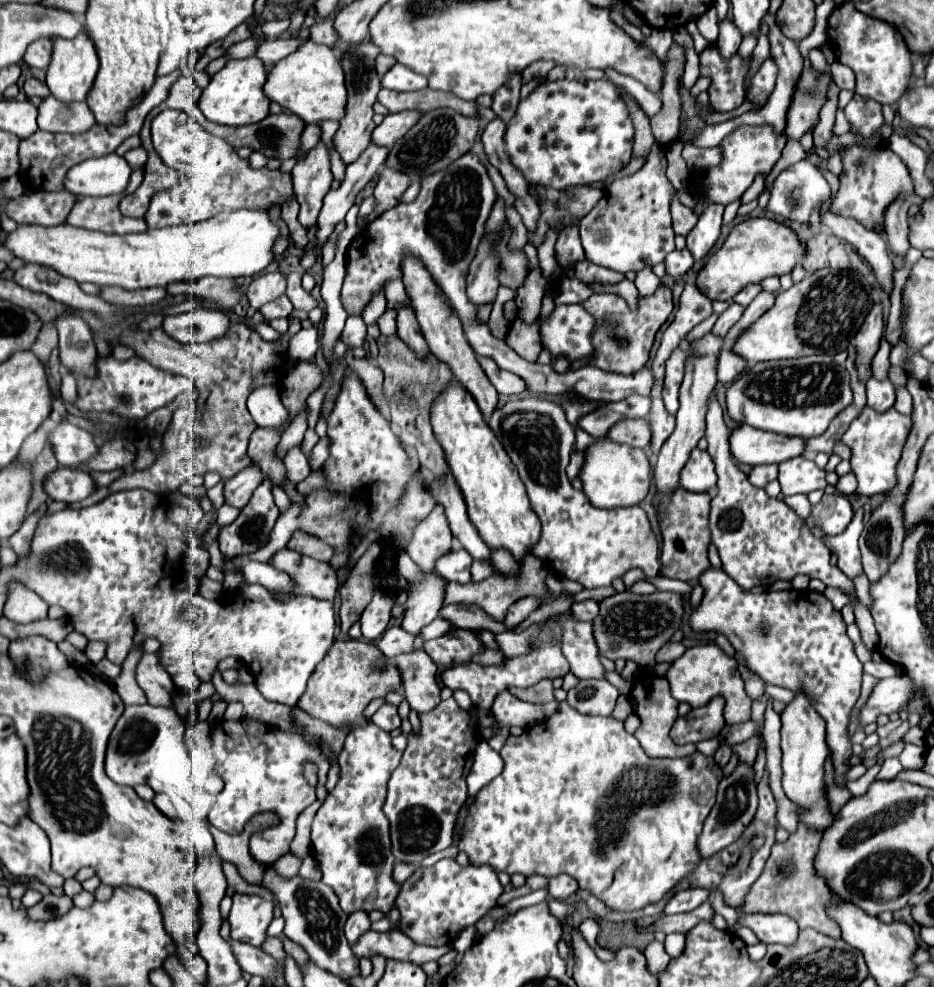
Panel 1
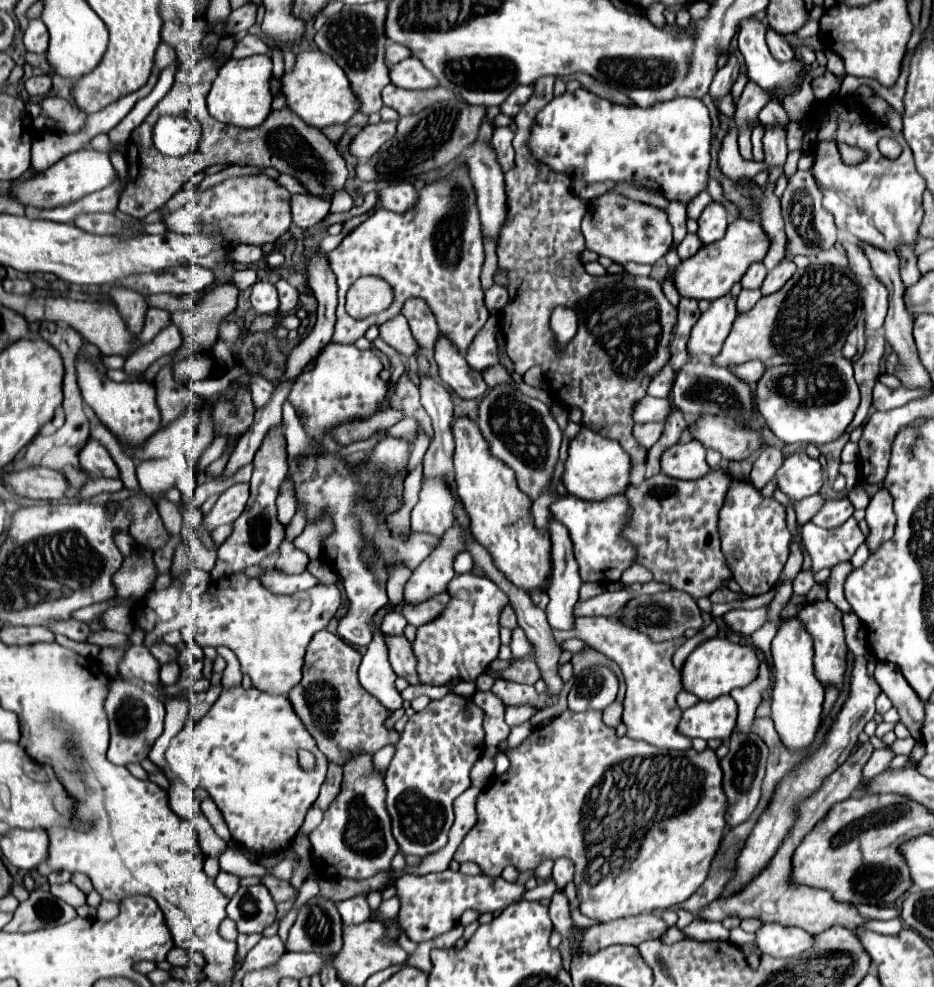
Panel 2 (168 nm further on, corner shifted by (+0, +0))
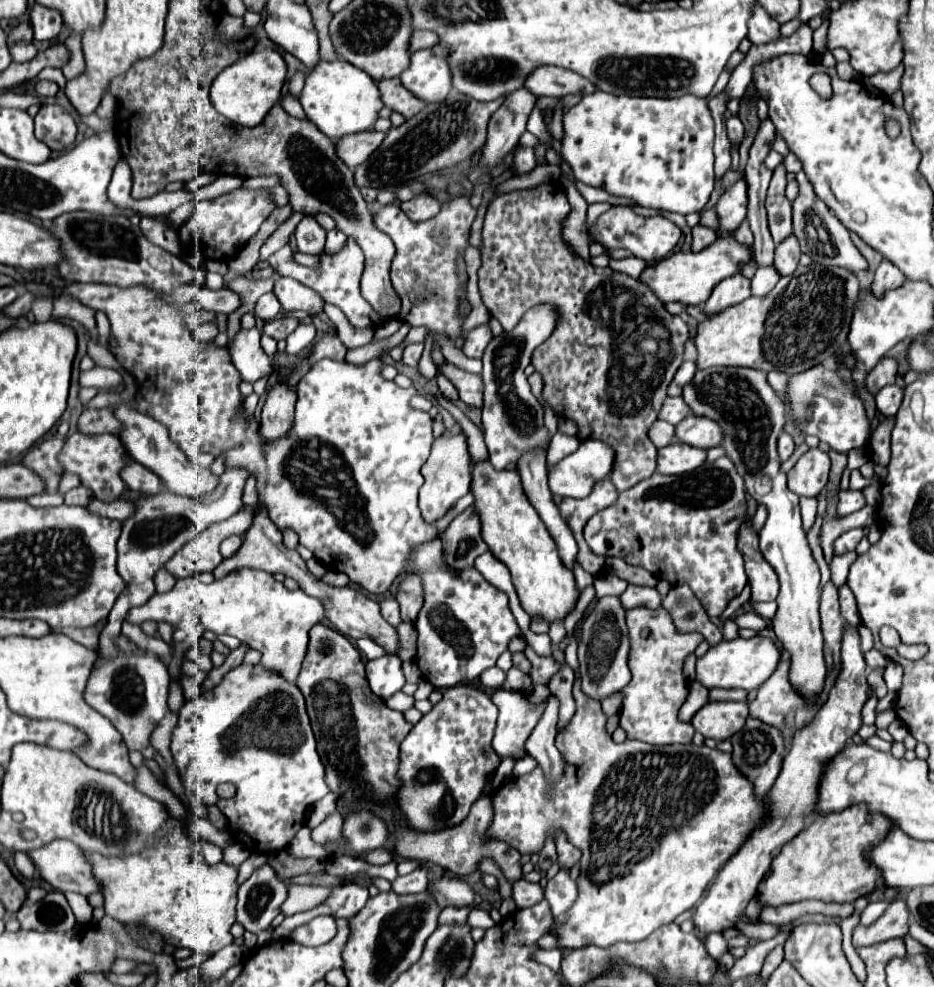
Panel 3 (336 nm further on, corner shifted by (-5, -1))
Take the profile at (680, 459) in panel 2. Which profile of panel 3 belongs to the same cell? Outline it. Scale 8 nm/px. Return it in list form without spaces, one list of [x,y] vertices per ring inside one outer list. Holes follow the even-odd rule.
[[[669,444],[657,452],[657,472],[661,474],[685,474],[695,470],[705,462],[707,452],[703,448],[693,448],[689,444]]]

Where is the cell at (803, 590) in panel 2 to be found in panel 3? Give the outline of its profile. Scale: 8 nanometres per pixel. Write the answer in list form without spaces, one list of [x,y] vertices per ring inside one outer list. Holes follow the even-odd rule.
[[[841,490],[839,492],[839,506],[837,512],[839,516],[849,516],[855,510],[861,510],[865,506],[865,496],[863,490]]]

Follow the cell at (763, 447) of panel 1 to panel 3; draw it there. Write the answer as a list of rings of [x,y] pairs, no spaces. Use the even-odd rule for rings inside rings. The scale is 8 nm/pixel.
[[[689,414],[685,422],[675,426],[675,436],[679,442],[685,442],[697,448],[705,448],[705,450],[711,446],[719,446],[723,440],[721,426],[717,426],[717,422],[713,422],[711,418],[693,416],[693,414]]]

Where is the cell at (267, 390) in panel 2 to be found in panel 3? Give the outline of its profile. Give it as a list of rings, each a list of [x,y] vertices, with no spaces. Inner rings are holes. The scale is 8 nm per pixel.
[[[241,328],[229,344],[233,364],[245,382],[255,382],[271,372],[271,358],[263,352],[259,338],[261,332],[257,328]]]

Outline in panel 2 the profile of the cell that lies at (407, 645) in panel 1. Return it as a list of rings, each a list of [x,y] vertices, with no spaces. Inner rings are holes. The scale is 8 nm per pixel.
[[[390,611],[390,613],[384,617],[384,621],[382,621],[382,625],[380,625],[380,631],[382,631],[384,635],[388,635],[388,637],[394,637],[394,635],[402,635],[406,625],[408,625],[408,621],[402,617],[402,613]]]

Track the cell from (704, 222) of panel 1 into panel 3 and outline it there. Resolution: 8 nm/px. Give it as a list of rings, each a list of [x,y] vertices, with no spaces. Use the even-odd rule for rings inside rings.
[[[745,178],[737,180],[717,202],[717,214],[721,220],[721,230],[735,230],[745,220],[747,210],[747,182]]]

